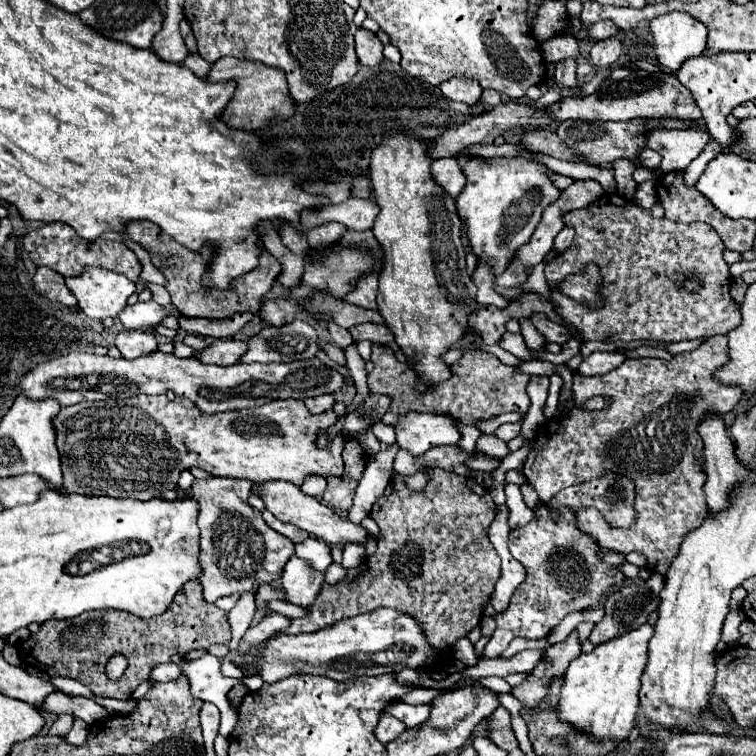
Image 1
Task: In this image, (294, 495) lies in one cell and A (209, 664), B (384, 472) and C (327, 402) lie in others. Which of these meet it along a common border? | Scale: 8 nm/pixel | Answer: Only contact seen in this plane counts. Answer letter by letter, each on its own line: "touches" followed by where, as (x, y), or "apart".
A: apart
B: touches (352, 521)
C: apart

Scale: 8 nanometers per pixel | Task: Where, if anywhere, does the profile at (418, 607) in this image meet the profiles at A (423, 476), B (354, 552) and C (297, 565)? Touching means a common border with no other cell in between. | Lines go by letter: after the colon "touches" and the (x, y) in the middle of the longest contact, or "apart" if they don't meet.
A: touches (417, 490)
B: touches (358, 565)
C: touches (318, 594)

